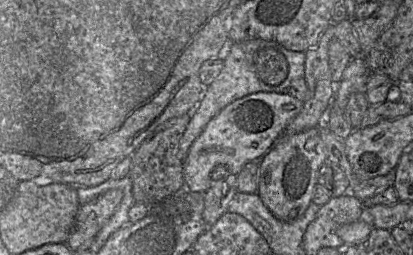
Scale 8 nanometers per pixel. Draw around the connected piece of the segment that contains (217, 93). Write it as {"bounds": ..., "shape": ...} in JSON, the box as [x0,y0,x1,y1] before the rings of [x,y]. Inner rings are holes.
{"bounds":[179,39,305,161],"shape":[[[251,39],[243,42],[230,42],[227,49],[223,52],[224,66],[220,74],[214,81],[204,89],[203,97],[192,111],[191,118],[187,128],[181,138],[179,146],[179,158],[183,161],[189,152],[189,148],[195,139],[202,133],[209,121],[215,117],[223,108],[233,101],[243,98],[247,95],[258,92],[286,92],[290,83],[299,77],[304,78],[305,72],[305,52],[291,51],[280,46],[274,41],[263,39]],[[275,48],[280,51],[288,62],[288,75],[286,79],[279,85],[268,85],[260,79],[254,64],[255,54],[262,49]]]}

